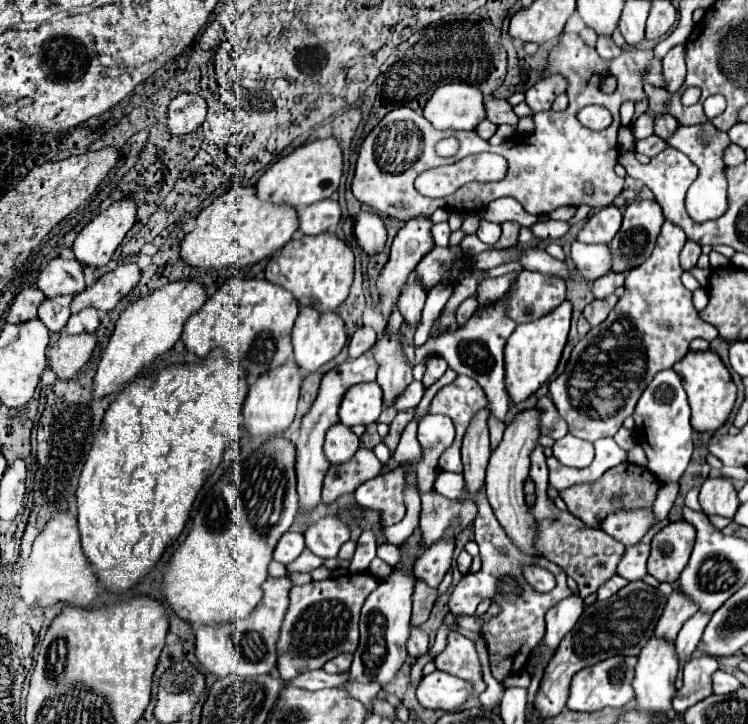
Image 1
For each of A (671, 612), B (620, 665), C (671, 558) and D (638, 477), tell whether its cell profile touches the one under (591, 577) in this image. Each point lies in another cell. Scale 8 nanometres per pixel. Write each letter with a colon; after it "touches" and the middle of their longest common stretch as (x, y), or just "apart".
A: apart
B: apart
C: apart
D: touches (582, 521)

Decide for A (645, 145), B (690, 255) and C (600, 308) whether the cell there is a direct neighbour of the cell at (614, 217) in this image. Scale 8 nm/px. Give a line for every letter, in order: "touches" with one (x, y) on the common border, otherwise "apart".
A: apart
B: apart
C: apart

